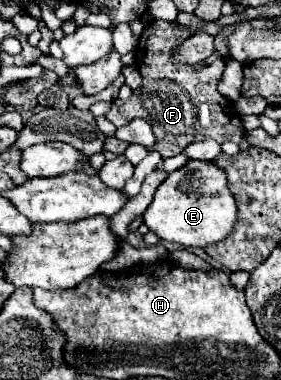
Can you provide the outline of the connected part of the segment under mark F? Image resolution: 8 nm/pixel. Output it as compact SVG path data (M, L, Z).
M153 20L151 26L145 26L135 54L135 64L143 82L137 90L133 90L131 98L113 100L111 110L105 116L115 126L125 126L133 118L147 118L155 134L155 144L149 150L157 150L161 158L177 156L189 144L207 138L217 140L219 144L225 140L239 144L245 136L245 128L235 112L235 104L217 92L217 82L223 74L225 62L217 60L199 72L187 64L171 62L173 52L193 34L192 30L181 26L177 20Z

